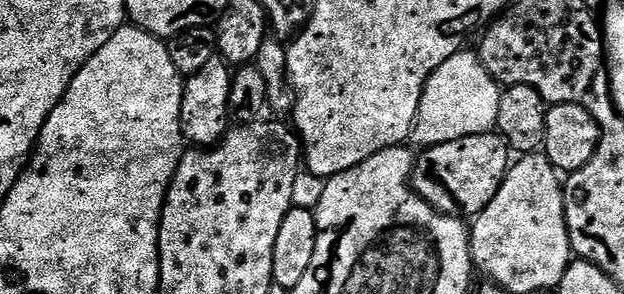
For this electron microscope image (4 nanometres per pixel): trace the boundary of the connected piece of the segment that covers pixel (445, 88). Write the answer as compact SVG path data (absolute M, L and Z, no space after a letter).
M463 50L452 54L452 58L441 64L424 86L418 117L414 119L413 143L421 146L443 144L456 138L491 131L498 123L502 93L503 89L494 76L488 74L477 51Z

